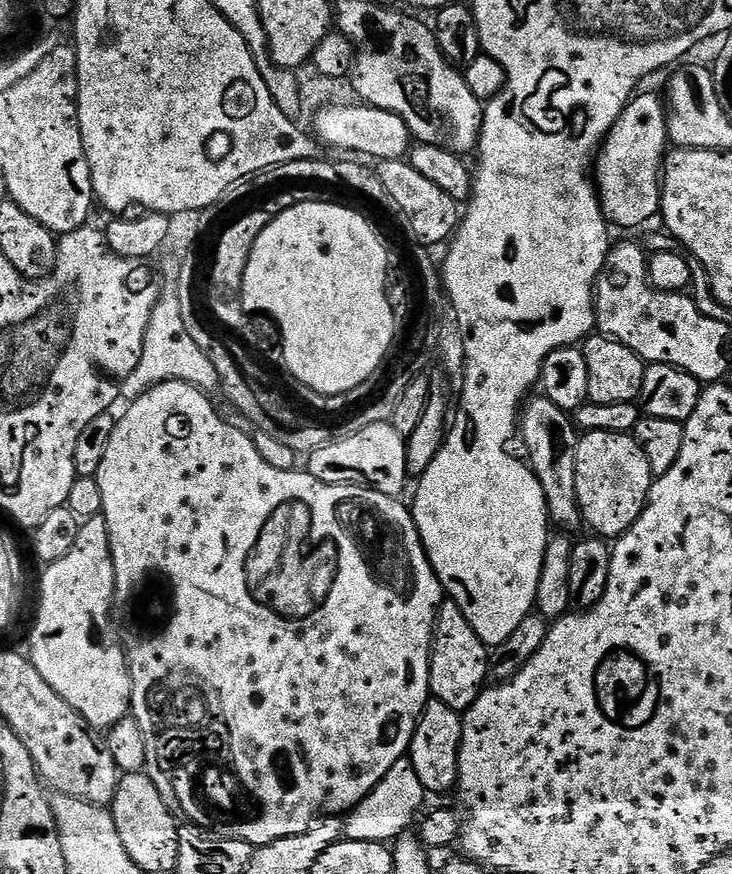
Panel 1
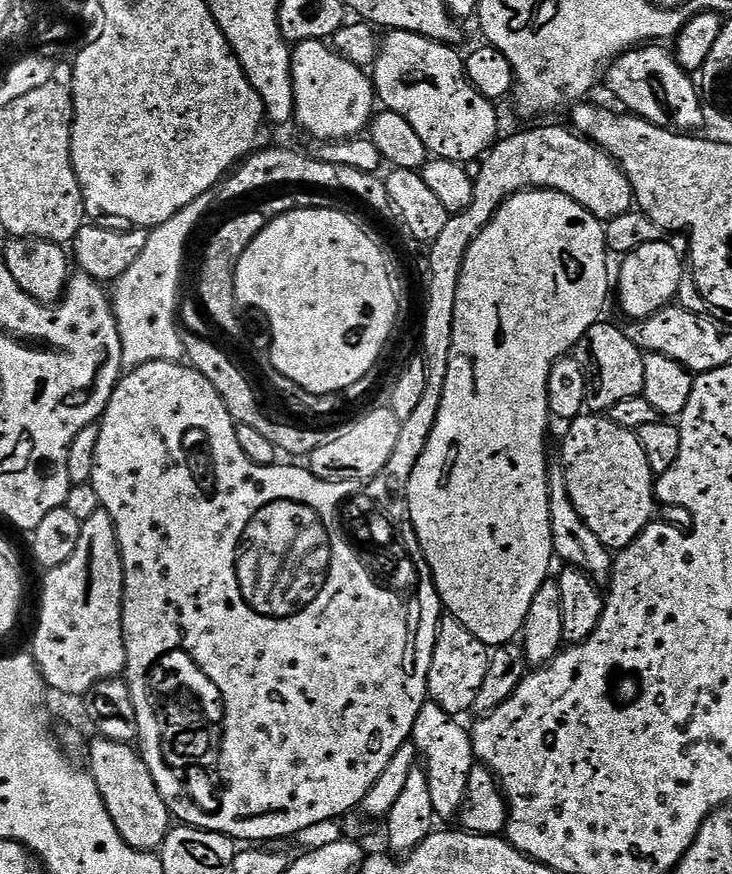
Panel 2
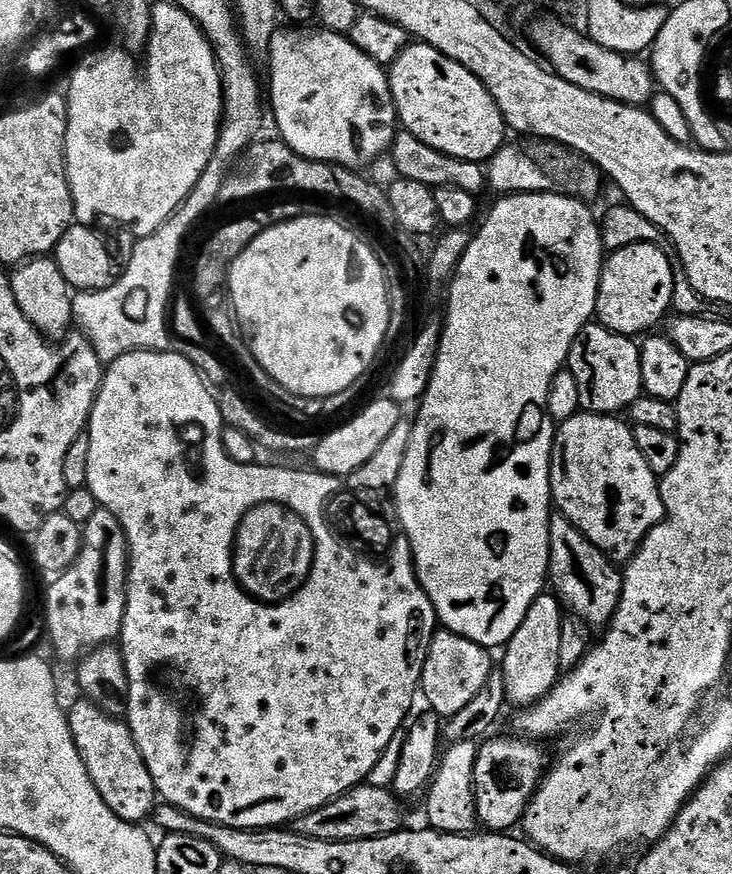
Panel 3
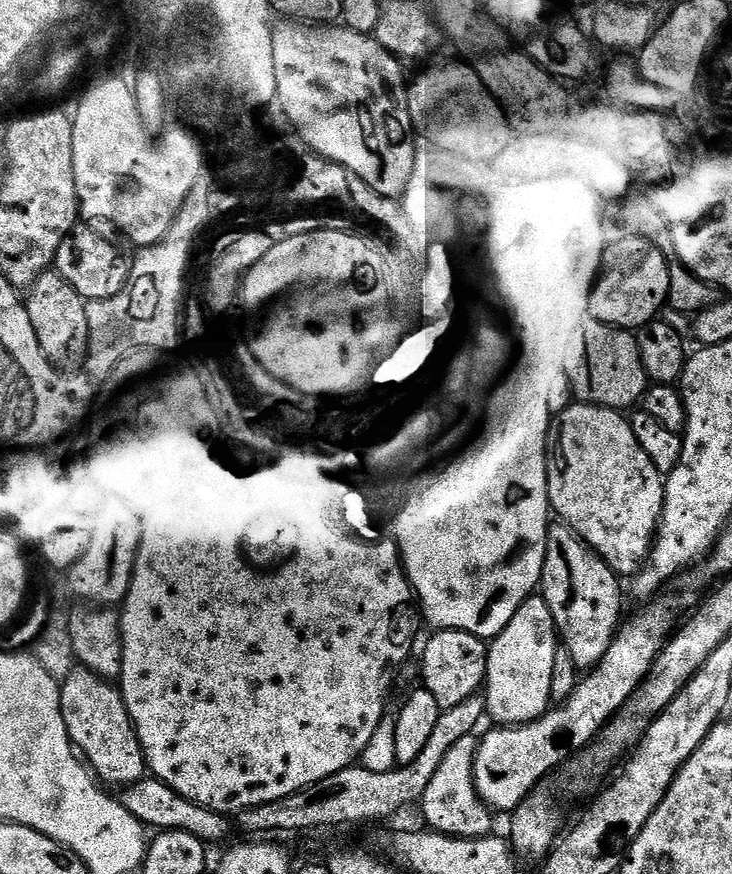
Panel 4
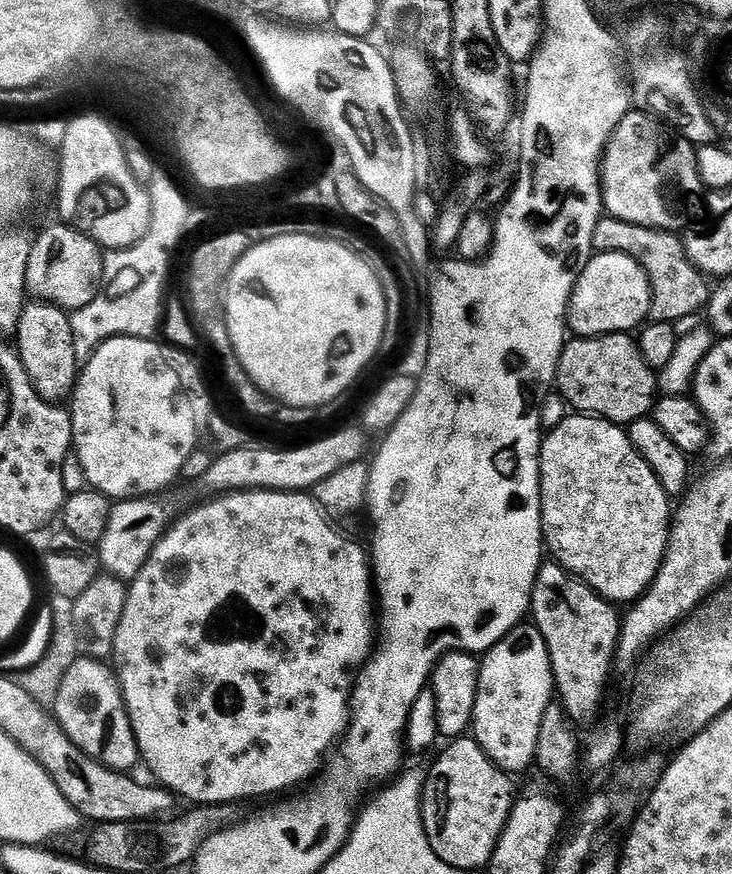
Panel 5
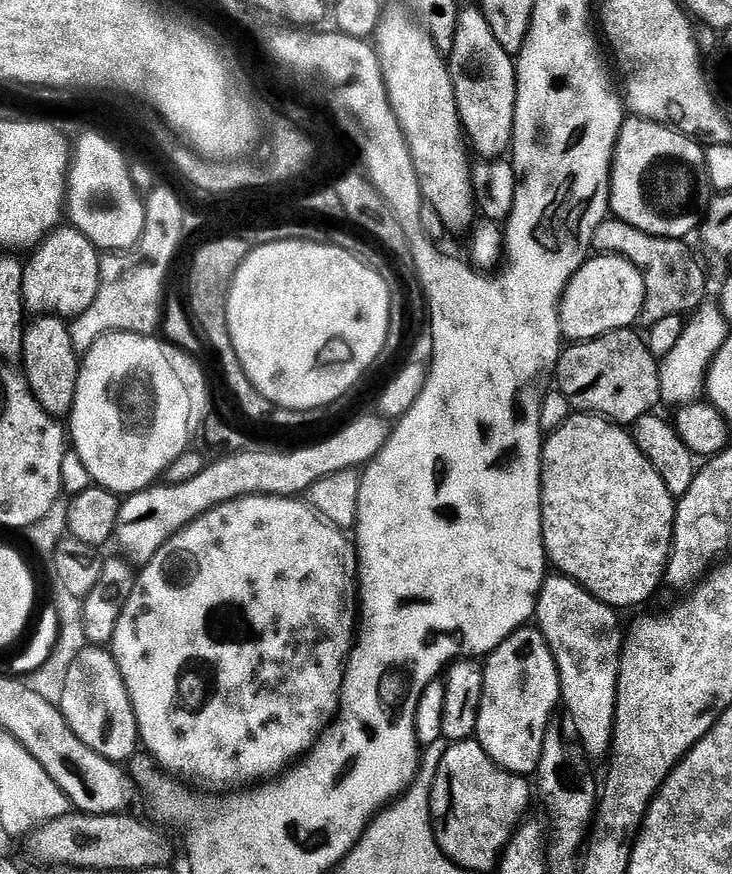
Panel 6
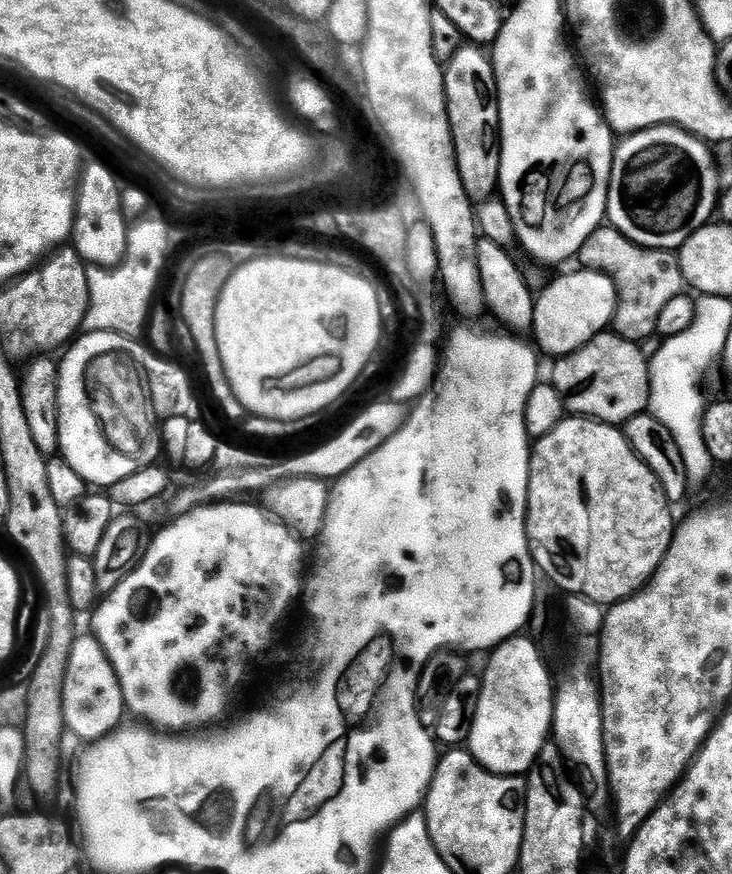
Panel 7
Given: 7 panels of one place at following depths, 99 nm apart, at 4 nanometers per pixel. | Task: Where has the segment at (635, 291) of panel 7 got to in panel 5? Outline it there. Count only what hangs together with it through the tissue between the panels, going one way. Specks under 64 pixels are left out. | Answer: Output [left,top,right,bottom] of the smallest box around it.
[595,215,714,322]

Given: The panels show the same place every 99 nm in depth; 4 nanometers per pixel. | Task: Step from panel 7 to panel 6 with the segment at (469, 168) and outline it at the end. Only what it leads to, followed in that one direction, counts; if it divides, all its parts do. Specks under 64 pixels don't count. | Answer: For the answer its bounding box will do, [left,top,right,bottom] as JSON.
[450,11,516,160]

